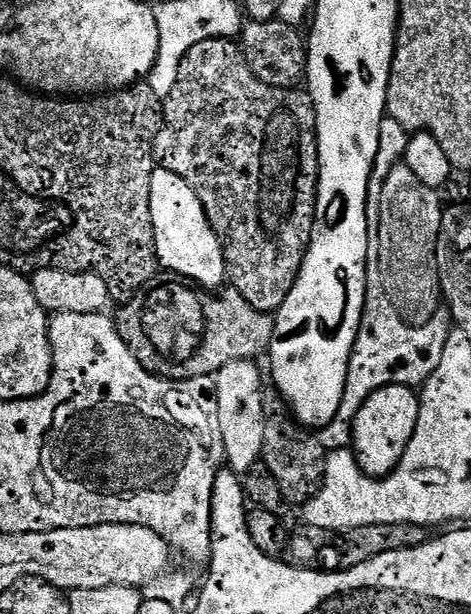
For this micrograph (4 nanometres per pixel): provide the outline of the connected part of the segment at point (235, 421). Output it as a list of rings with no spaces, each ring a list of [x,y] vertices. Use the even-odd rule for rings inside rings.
[[[253,359],[232,361],[213,376],[214,399],[220,413],[220,433],[224,463],[239,477],[245,477],[261,460],[266,445],[266,395],[262,391],[262,371]]]

